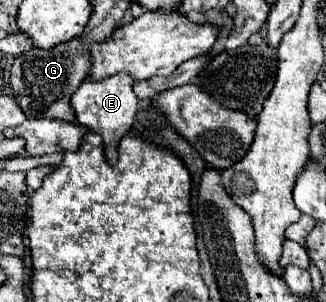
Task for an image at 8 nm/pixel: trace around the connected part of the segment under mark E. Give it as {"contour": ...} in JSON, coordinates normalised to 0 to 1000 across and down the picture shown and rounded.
{"contour":[[[353,245],[334,252],[310,272],[285,272],[285,265],[261,265],[236,305],[218,325],[218,351],[236,377],[236,404],[298,444],[310,444],[316,457],[316,483],[322,483],[322,523],[334,543],[359,543],[359,483],[365,464],[396,437],[414,377],[420,377],[420,318],[402,298],[408,265],[390,245]]]}

